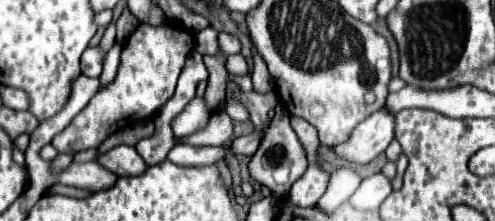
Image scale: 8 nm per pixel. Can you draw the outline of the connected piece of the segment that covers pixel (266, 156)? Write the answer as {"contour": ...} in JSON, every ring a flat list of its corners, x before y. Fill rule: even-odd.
{"contour":[[277,103,275,107,275,117,271,121,271,127,267,129,263,141,261,141,261,147,257,149,257,153,253,155,251,163,249,163,249,171,251,171,251,177,261,183,261,185,267,185,273,193,281,193,281,195,287,195,291,185,303,175,303,171,307,169,307,153,303,149,303,145,299,143,295,131,291,129,289,125,289,113,287,109]]}

